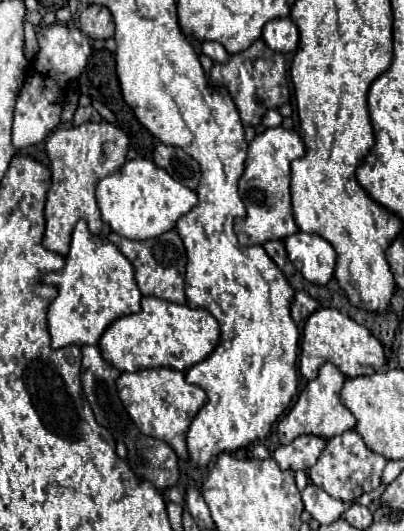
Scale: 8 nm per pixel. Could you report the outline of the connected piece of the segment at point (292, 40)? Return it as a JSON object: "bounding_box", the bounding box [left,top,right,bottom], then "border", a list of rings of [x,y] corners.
{"bounding_box":[262,17,300,53],"border":[[[290,17],[272,19],[264,25],[262,39],[266,41],[266,45],[270,49],[280,51],[280,53],[290,53],[290,51],[296,51],[296,47],[298,47],[300,31]]]}

